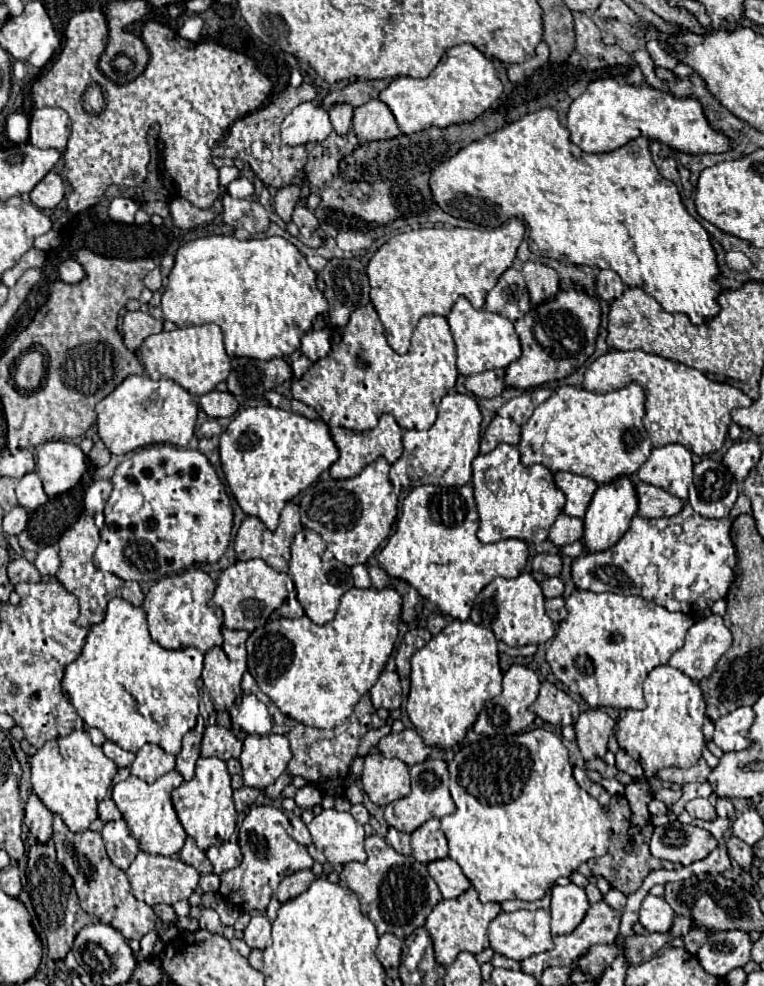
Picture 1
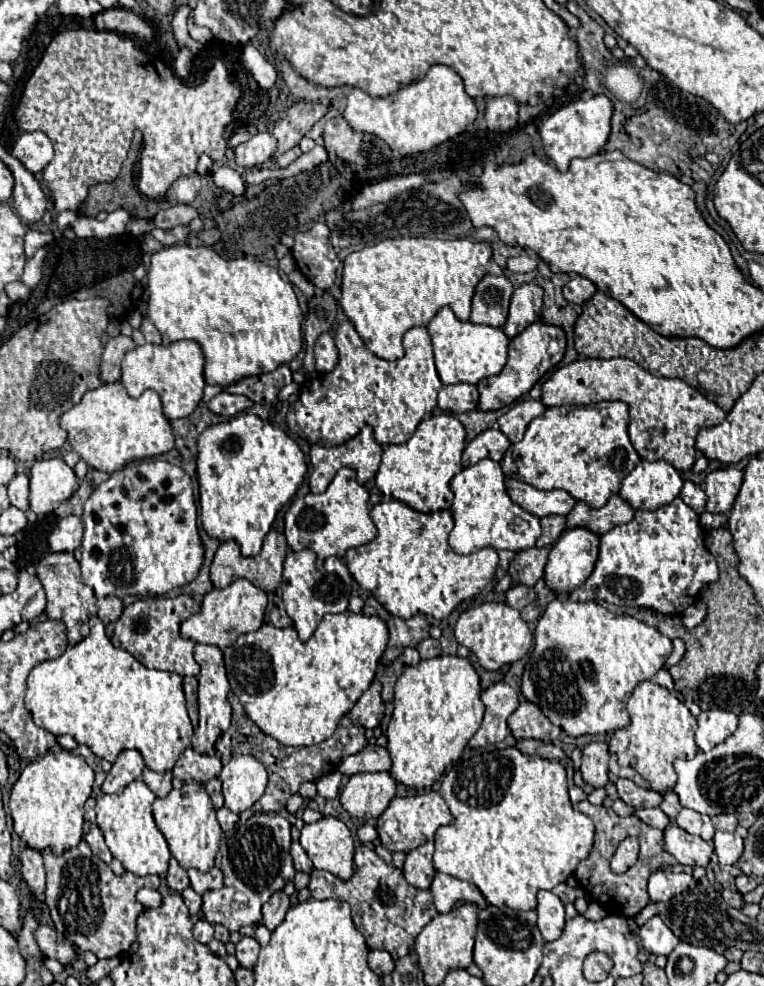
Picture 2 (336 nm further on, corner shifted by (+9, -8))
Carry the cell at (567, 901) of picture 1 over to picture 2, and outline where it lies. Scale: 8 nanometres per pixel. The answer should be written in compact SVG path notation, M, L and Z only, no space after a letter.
M539 890L537 894L537 926L547 942L557 940L565 928L565 908L563 902L549 890Z

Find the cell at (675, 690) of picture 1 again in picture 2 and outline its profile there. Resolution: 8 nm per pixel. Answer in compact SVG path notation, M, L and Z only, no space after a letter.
M643 680L637 684L627 702L627 710L631 716L631 724L613 732L609 740L609 750L617 754L619 766L635 768L645 780L651 782L651 790L663 794L671 790L677 782L673 760L691 760L699 750L693 740L697 720L691 716L687 706L679 702L667 688L651 680Z

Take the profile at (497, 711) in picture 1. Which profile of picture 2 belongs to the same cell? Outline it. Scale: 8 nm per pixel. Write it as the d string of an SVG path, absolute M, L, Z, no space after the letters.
M497 682L487 688L481 700L485 704L485 718L475 736L469 740L471 748L483 748L487 744L497 744L505 740L505 736L511 734L507 718L519 706L519 694L505 682Z

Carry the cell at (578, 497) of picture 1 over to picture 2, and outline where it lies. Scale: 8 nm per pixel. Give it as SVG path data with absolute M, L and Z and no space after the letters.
M507 480L511 498L531 514L537 514L539 518L559 514L567 516L575 508L575 498L565 490L537 490L531 484L525 484L521 480Z

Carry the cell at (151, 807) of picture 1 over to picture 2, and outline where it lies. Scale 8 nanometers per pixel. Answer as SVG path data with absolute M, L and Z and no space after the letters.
M143 780L131 782L121 794L105 794L97 798L97 824L105 836L105 842L111 850L111 854L123 862L123 866L137 874L137 876L149 876L149 874L163 874L167 872L169 864L169 846L161 830L157 828L151 804L155 802L155 794Z

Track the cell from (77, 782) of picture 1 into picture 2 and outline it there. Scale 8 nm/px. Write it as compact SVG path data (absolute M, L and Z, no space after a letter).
M55 748L49 754L33 760L27 764L11 790L11 816L13 816L13 830L25 840L27 846L35 850L43 850L49 846L51 850L69 850L77 846L83 838L83 804L91 796L95 772L87 762L65 750Z

